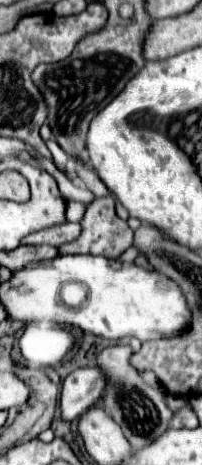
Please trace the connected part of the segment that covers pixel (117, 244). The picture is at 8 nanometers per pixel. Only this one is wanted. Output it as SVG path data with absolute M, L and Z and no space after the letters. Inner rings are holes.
M95 198L93 204L85 208L85 214L81 218L81 234L59 246L59 256L63 254L99 254L105 258L119 258L129 246L133 246L133 230L127 226L125 220L121 220L115 214L115 198Z

